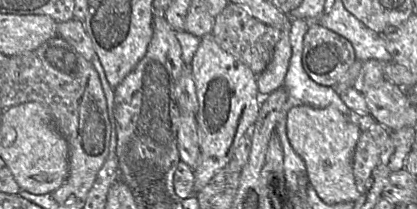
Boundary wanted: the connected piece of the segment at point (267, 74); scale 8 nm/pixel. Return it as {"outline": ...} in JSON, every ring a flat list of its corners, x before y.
{"outline":[[290,28,281,29,282,35,270,63,257,75,258,91,263,95,268,95,284,85,292,56,289,30]]}

